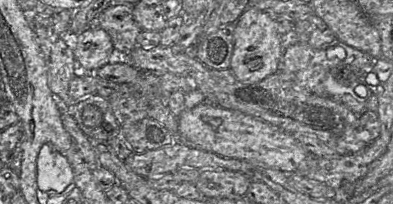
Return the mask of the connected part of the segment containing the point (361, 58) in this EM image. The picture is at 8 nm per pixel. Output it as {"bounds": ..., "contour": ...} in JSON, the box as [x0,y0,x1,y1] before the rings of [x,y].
{"bounds":[280,38,375,102],"contour":[[[337,38],[320,49],[297,42],[283,51],[280,72],[292,74],[300,87],[315,95],[338,98],[343,94],[349,94],[357,101],[368,102],[368,95],[364,98],[357,96],[353,89],[358,85],[366,86],[365,77],[372,71],[375,59]]]}

